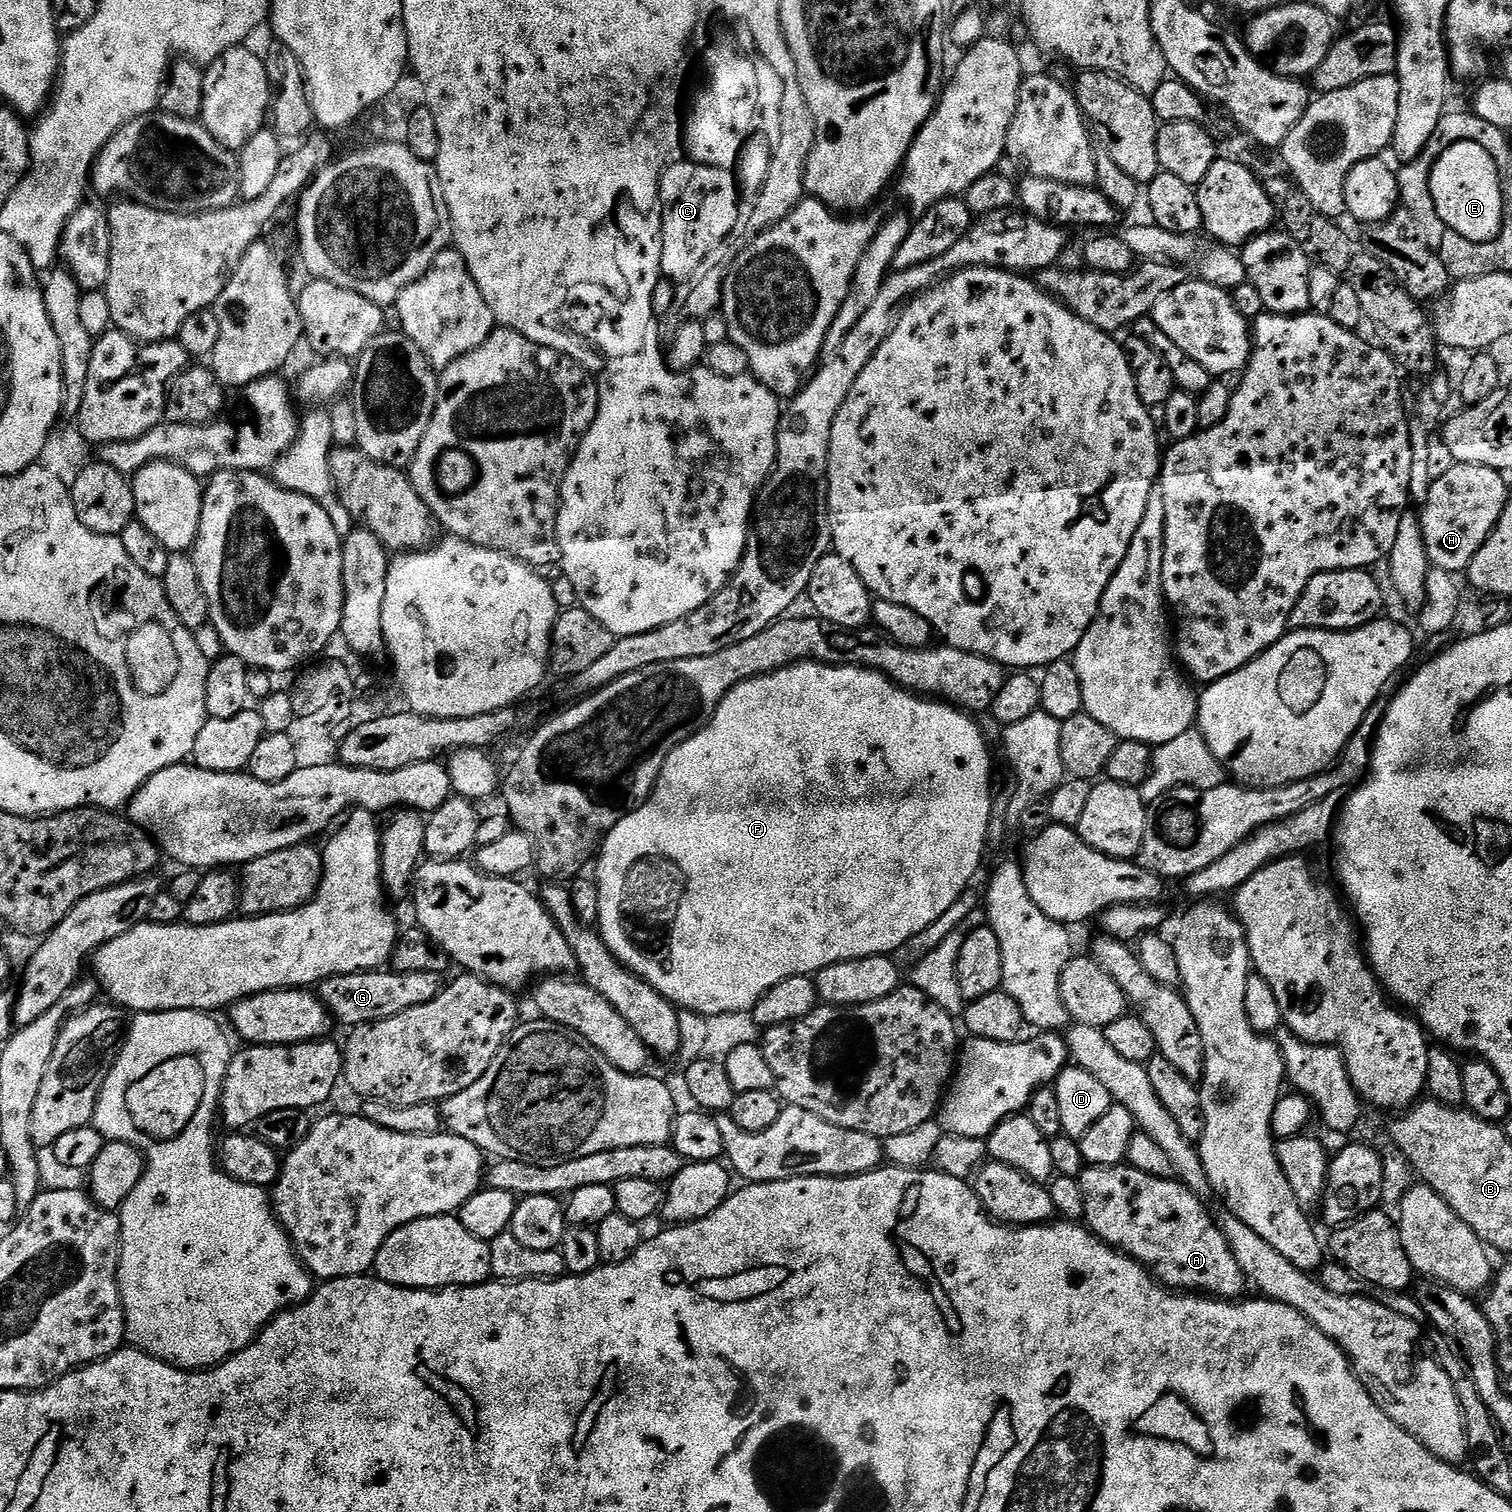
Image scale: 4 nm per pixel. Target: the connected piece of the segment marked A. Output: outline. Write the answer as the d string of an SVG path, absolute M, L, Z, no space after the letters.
M1127 1163L1085 1167L1078 1181L1082 1202L1085 1203L1082 1220L1092 1235L1103 1240L1109 1248L1115 1248L1144 1265L1163 1287L1169 1290L1187 1290L1192 1294L1207 1294L1212 1298L1240 1298L1245 1295L1246 1281L1242 1266L1238 1266L1234 1254L1228 1248L1219 1223L1208 1217L1208 1212L1200 1201L1203 1199L1191 1192L1185 1184L1175 1178L1159 1180L1150 1174L1142 1174L1142 1170L1129 1168Z

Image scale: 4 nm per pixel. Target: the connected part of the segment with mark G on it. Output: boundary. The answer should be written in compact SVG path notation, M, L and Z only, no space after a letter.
M391 970L351 972L320 981L318 995L337 1025L348 1024L349 1029L354 1029L360 1024L394 1018L394 1014L402 1014L402 1010L430 1002L444 989L445 983L441 974L402 974Z

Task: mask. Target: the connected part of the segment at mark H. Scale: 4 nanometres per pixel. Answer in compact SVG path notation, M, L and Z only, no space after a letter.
M1453 463L1444 473L1437 475L1429 488L1429 497L1419 509L1420 525L1426 542L1429 565L1451 574L1463 573L1490 538L1510 488L1505 473L1490 466Z

